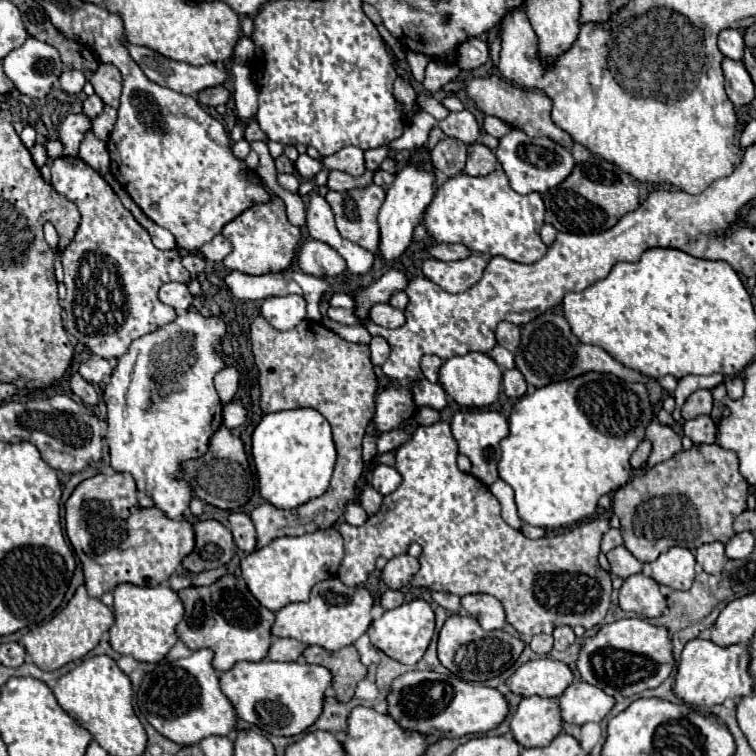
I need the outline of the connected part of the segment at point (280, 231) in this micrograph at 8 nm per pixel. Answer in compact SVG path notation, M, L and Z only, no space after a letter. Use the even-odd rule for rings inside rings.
M246 170L246 178L266 188L266 192L270 194L270 202L252 204L222 228L222 234L232 242L232 252L224 258L224 264L226 268L244 274L270 274L270 272L288 270L294 264L296 248L300 246L300 238L302 238L300 228L288 222L282 198L278 198L254 170Z

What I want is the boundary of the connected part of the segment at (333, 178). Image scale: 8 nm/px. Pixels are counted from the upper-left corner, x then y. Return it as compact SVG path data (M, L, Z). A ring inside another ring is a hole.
M332 170L327 179L326 185L329 190L344 192L344 190L352 190L352 188L360 188L360 186L366 186L372 182L372 172L364 172L360 178L354 178L346 172L338 172L338 170Z

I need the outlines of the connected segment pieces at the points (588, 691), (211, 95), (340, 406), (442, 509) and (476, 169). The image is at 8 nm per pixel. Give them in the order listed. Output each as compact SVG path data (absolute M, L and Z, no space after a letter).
M584 680L570 684L558 698L564 722L580 726L586 722L600 722L612 710L614 702L616 700L606 696L602 688L594 688Z
M224 86L206 88L198 94L198 102L204 106L220 106L220 104L226 104L228 100L230 100L230 92Z
M256 316L250 324L250 342L260 372L260 408L266 414L304 406L316 408L330 422L338 450L330 488L322 496L302 504L302 508L280 510L264 502L252 510L250 518L258 532L256 548L264 548L270 540L282 536L302 536L306 532L316 532L338 524L344 514L344 506L354 500L356 484L364 472L362 438L374 414L374 396L380 388L380 378L372 370L370 348L366 344L342 340L320 322L304 320L292 330L278 332L276 328L270 328L262 316Z
M436 422L430 426L418 426L412 440L402 444L396 450L396 470L402 474L402 484L396 492L384 498L382 508L366 520L362 526L350 526L346 522L338 524L338 530L344 538L346 556L338 578L348 586L364 584L368 574L376 566L378 556L394 558L396 554L404 554L410 542L422 544L420 572L410 580L410 586L424 586L430 590L452 592L458 596L486 592L498 598L504 606L506 620L512 624L518 634L534 636L534 634L552 634L556 626L584 626L586 630L600 624L610 608L612 596L612 580L610 574L604 572L598 564L600 544L604 532L610 530L608 518L596 518L580 523L572 530L555 536L544 536L538 540L526 538L520 530L510 528L500 516L500 502L490 492L486 484L482 484L472 474L460 472L456 466L458 446L446 422Z
M480 142L468 146L468 160L464 166L464 172L468 176L486 176L494 172L494 168L496 168L496 156L490 148L486 148Z

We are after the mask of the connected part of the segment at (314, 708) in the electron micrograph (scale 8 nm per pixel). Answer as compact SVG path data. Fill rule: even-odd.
M238 662L220 674L220 688L234 704L238 718L256 724L274 736L296 736L312 726L324 708L326 688L332 686L330 670L318 664L298 662Z

